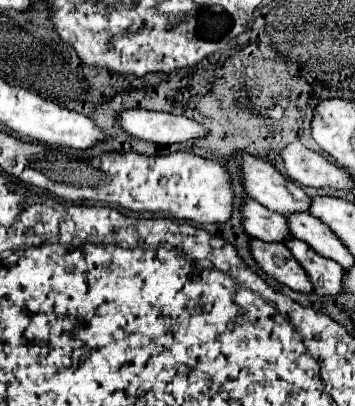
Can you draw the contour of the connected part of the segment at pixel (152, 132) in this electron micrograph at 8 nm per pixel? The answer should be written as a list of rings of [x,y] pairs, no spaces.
[[[127,110],[119,116],[127,134],[155,144],[177,144],[207,136],[207,128],[187,116],[175,116],[167,112]]]

